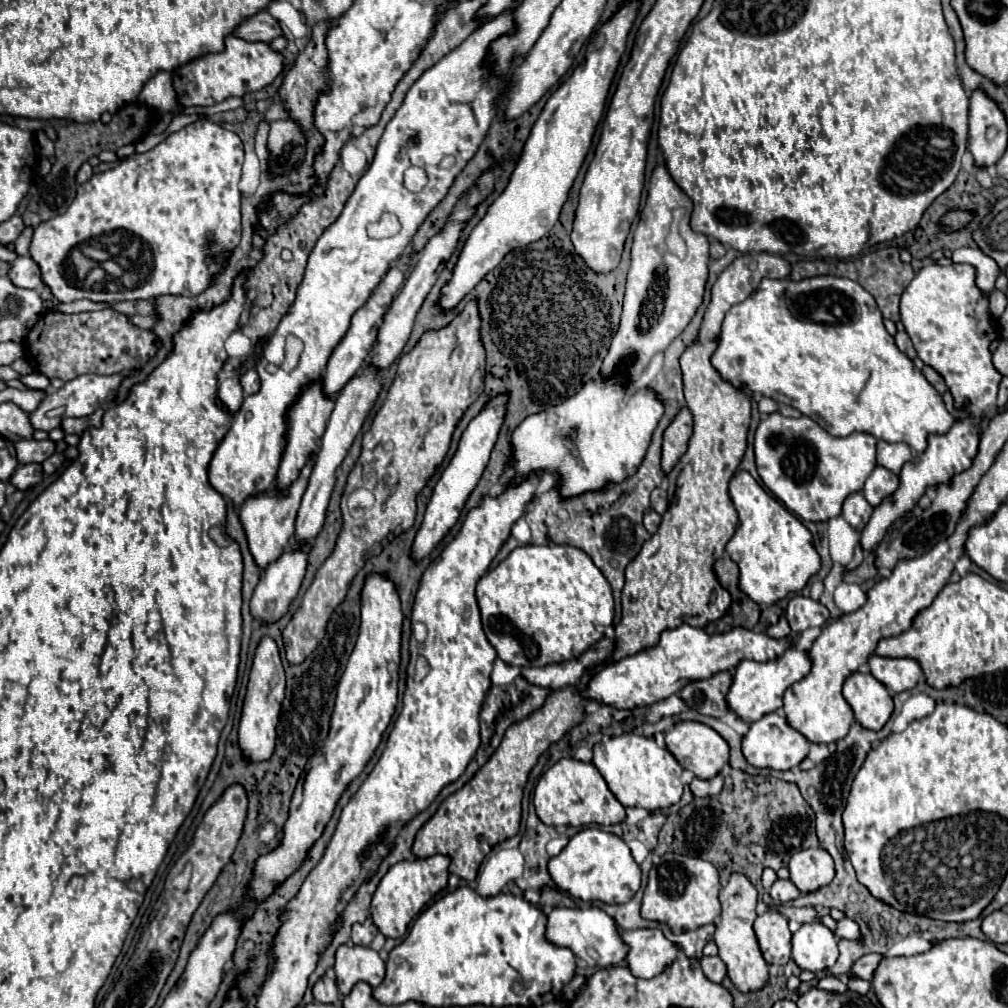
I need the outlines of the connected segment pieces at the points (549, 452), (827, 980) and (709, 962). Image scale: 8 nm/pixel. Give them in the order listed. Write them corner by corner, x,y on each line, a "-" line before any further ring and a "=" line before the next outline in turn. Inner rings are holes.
622,375
610,381
588,381
570,401
522,421
512,433
514,481
520,481
532,471
558,471
562,477
560,495
574,497
584,491
602,489
606,481
622,481
634,473
646,455
652,431
664,409
648,389
634,393
624,403
626,391
628,387
=
824,977
824,979
818,983
818,987
820,987
820,989
826,989
826,991
834,991
834,993
844,993
844,991
848,991
848,985
842,983
842,981
836,979
836,977
=
702,957
700,965
702,965
704,975
714,983
722,983
722,979
728,975
728,969
720,957

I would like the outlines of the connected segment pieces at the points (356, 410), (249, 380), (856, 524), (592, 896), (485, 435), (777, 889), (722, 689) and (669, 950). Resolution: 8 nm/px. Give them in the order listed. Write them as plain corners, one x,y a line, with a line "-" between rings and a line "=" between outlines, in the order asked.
366,365
362,369
362,373
358,373
354,379
350,379
346,383
346,387
336,397
336,405
334,405
332,415
328,419
326,431
320,439
320,447
318,447
318,453
316,453
316,461
314,461
314,469
312,469
312,475
310,475
310,481
308,481
308,489
302,497
302,505
300,505
298,517
296,517
294,537
298,537
298,541
306,543
306,551
310,551
308,545
314,541
314,537
318,535
318,531
322,529
322,523
326,519
324,515
326,515
326,509
328,509
328,499
330,499
332,489
334,489
336,469
340,467
340,463
348,455
348,449
350,449
354,437
358,435
358,431
362,429
362,423
364,423
368,411
372,409
372,403
376,401
378,391
380,391
378,373
370,365
=
248,369
242,377
240,377
240,385
244,389
244,395
252,395
260,389
260,381
258,381
258,373
254,369
=
852,493
846,501
844,501
844,507
842,507
842,517
856,529
856,531
862,531
864,525
868,523
870,515
872,515
872,507
870,503
862,497
862,493
=
586,827
576,833
562,853
550,859
548,871
560,889
582,901
626,903
636,895
642,883
642,871
634,861
630,847
614,833
606,833
596,827
=
494,397
494,401
486,403
484,409
480,411
480,415
474,417
470,421
470,425
466,427
466,431
460,439
458,451
454,453
450,465
446,467
446,471
442,473
440,481
434,487
432,499
428,503
428,509
426,509
426,515
422,521
422,527
418,529
414,545
412,545
412,557
416,557
416,559
426,557
438,545
438,541
446,535
446,531
458,521
460,511
462,511
468,495
476,487
476,483
478,483
478,479
480,479
480,475
490,459
490,451
492,451
496,437
498,437
498,431
502,427
502,409
504,407
506,407
506,397
=
776,879
774,885
770,887
770,895
772,895
772,899
776,899
780,903
788,903
788,901
794,901
796,897
800,897
802,893
790,879
=
720,671
708,679
692,681
680,691
680,695
686,701
686,705
698,709
698,713
724,717
730,713
730,707
726,703
726,695
730,687
732,687
732,673
=
662,929
624,931
622,939
630,945
630,953
626,957
630,971
644,979
660,975
678,959
680,953
680,947
674,941
668,941

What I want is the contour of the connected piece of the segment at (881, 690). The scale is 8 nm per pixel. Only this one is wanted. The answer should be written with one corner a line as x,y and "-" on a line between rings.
852,673
842,693
854,709
856,721
866,729
882,729
894,711
890,691
872,673

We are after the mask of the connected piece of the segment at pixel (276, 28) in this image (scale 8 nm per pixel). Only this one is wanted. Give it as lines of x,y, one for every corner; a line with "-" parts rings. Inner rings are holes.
260,11
248,19
244,19
236,29
234,29
234,35
244,39
244,41
250,41
250,43
256,43
256,41
272,41
276,37
282,35
280,31
280,25
278,21
268,15
266,11

